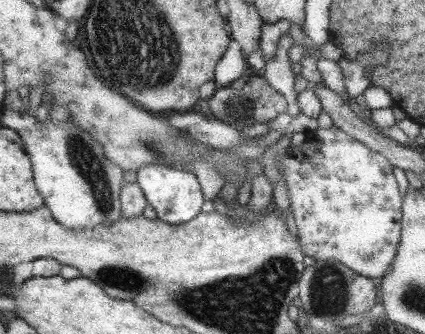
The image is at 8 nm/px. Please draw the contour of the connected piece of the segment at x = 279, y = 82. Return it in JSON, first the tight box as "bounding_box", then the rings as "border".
{"bounding_box":[262,34,299,118],"border":[[[288,34],[280,37],[274,57],[266,60],[262,78],[267,84],[284,97],[286,103],[285,113],[290,118],[296,117],[299,113],[296,103],[297,93],[294,91],[294,73],[292,73],[292,61],[288,59],[288,49],[294,46],[294,41]]]}

